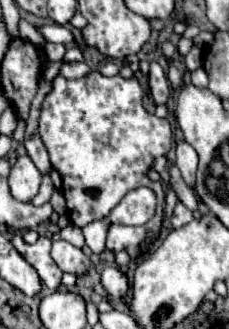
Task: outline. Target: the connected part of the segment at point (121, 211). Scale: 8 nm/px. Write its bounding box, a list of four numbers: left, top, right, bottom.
[110,188,156,226]

